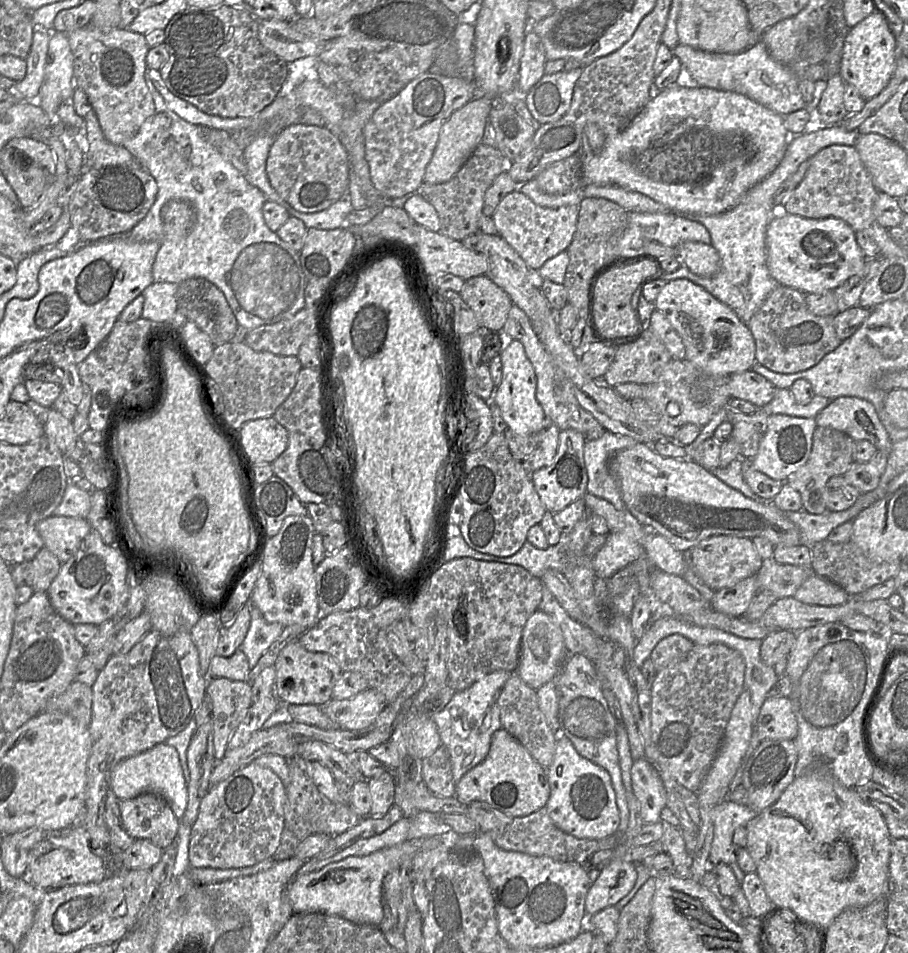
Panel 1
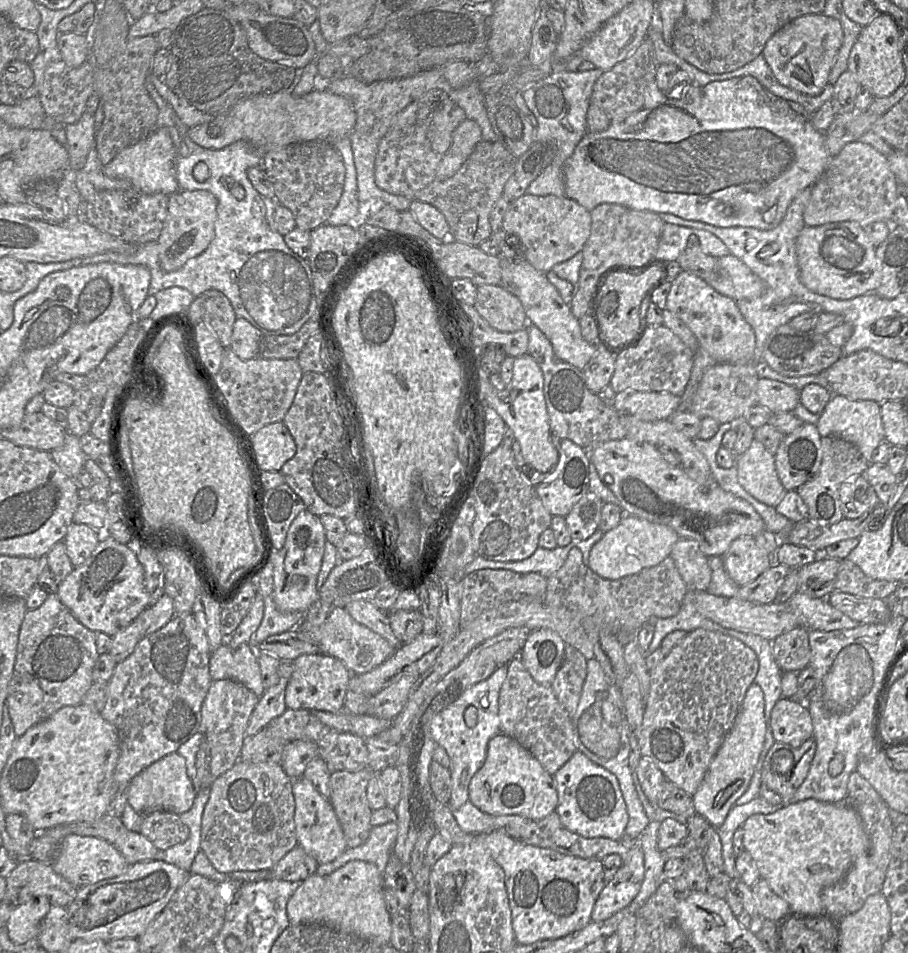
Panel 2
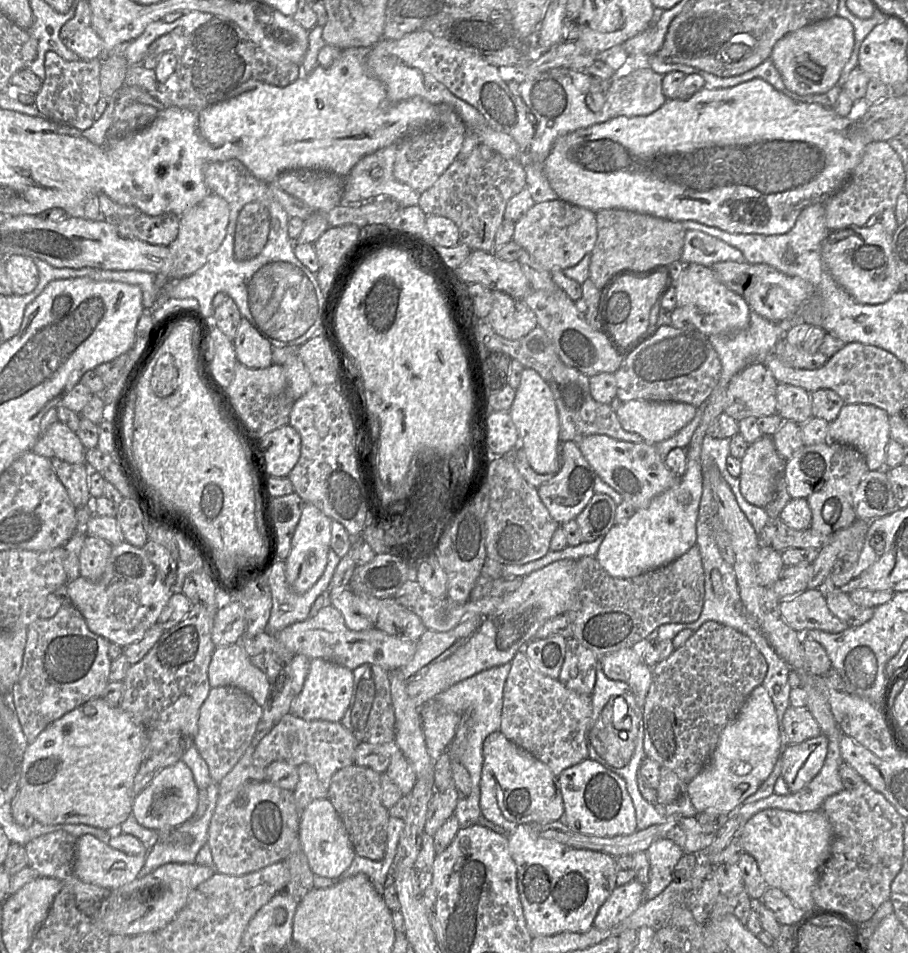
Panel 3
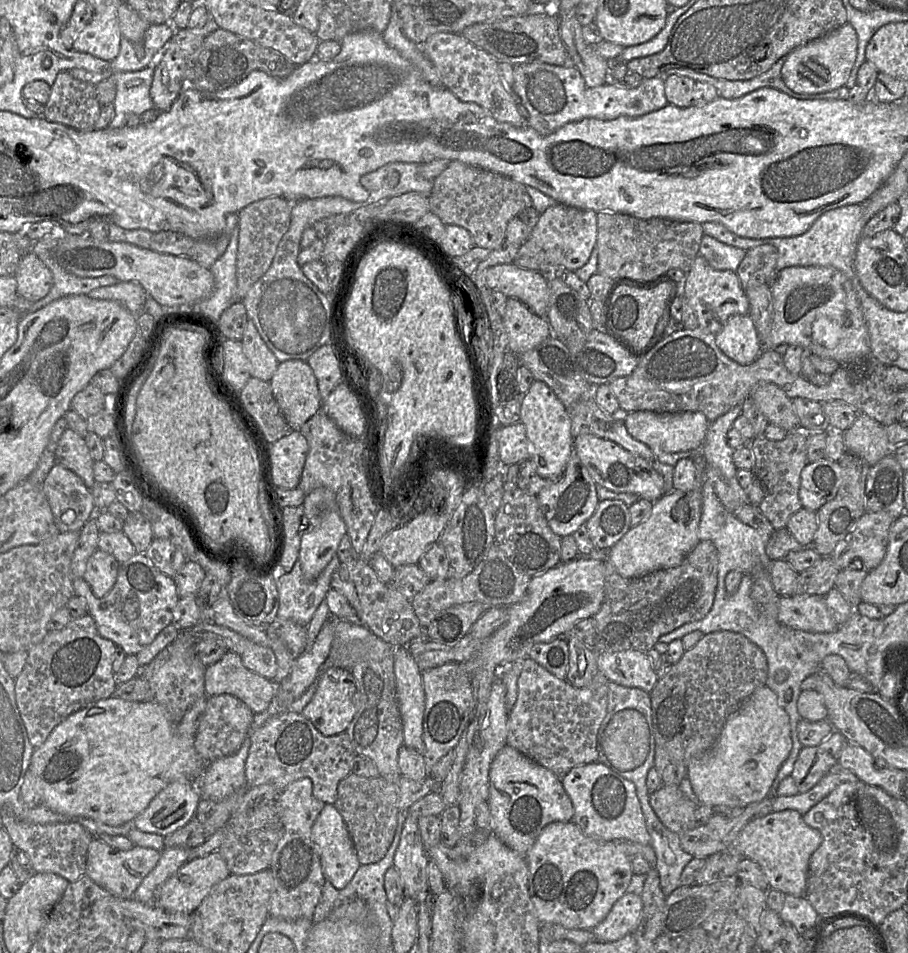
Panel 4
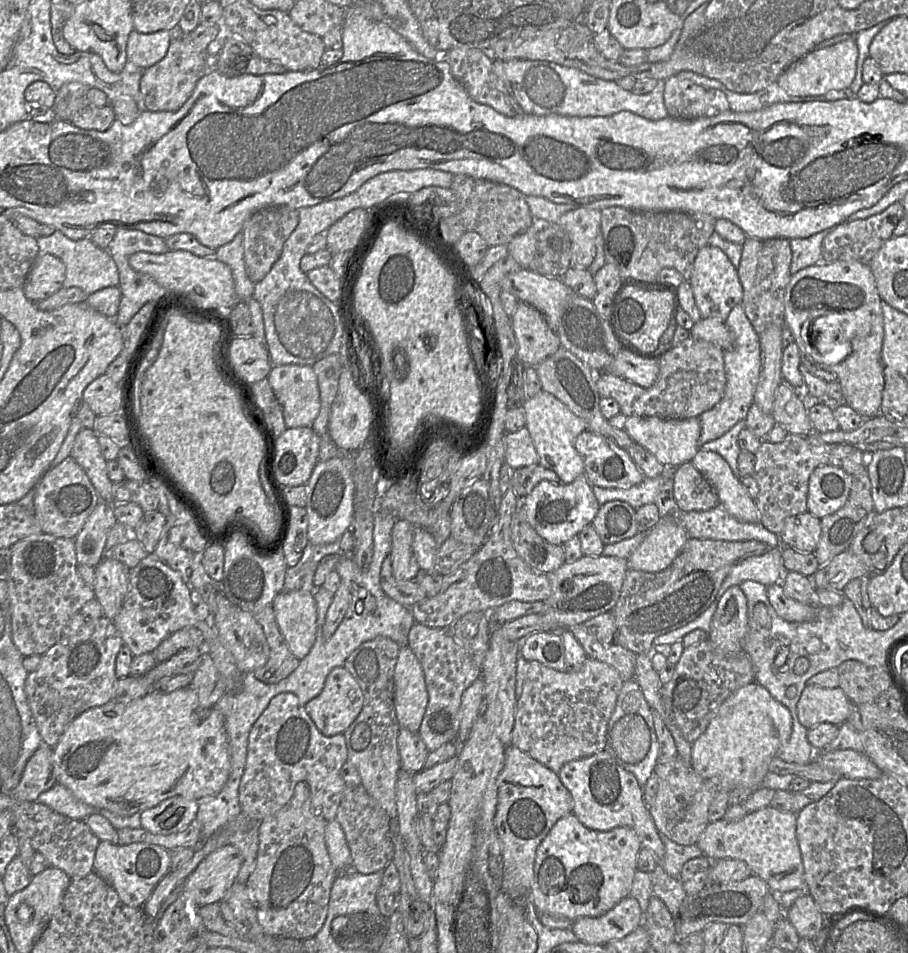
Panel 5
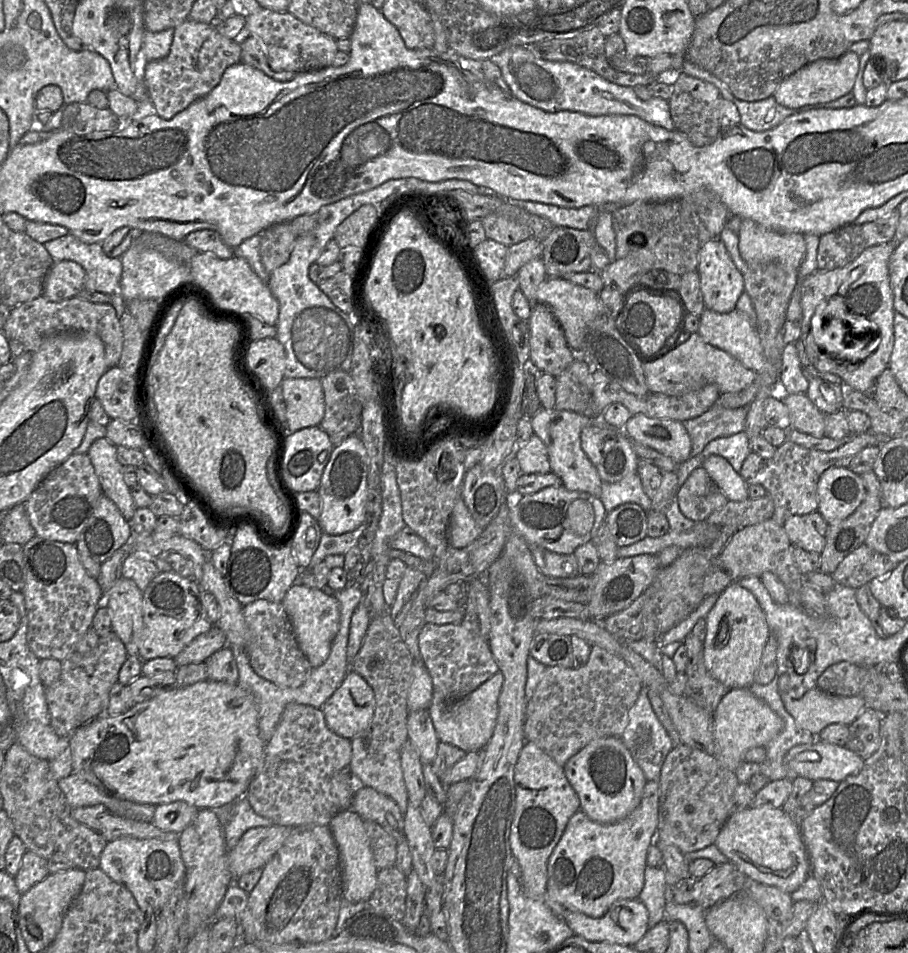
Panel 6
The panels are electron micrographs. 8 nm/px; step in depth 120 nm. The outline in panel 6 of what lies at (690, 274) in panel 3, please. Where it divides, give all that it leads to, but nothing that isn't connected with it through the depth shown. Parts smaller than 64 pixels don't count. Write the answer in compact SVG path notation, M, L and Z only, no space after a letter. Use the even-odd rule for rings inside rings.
M719 238L702 247L697 271L705 309L723 314L735 310L744 291L744 278Z

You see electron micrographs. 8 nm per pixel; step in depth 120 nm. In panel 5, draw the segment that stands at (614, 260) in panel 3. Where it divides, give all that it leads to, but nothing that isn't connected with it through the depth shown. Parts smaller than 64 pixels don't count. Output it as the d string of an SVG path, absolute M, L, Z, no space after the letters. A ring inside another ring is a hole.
M613 206L601 210L600 229L604 239L606 263L613 264L619 270L622 279L626 277L650 281L658 277L664 268L679 271L685 281L692 275L695 258L701 248L708 245L708 240L715 232L716 218L704 213L682 211L637 211Z

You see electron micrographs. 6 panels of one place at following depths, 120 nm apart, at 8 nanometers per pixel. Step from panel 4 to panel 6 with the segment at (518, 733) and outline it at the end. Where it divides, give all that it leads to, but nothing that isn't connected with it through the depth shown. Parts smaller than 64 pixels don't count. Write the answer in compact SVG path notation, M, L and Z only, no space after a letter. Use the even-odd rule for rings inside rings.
M592 646L586 665L580 669L548 666L525 710L525 743L533 742L557 764L566 762L592 740L621 737L629 722L629 710L643 683L620 656Z

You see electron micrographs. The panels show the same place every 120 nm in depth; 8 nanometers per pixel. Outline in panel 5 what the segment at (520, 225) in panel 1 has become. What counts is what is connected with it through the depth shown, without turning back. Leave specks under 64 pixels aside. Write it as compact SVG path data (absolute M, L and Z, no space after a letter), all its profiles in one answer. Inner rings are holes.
M575 207L558 219L557 224L567 230L572 241L572 267L587 269L593 263L595 239L601 231L601 210Z

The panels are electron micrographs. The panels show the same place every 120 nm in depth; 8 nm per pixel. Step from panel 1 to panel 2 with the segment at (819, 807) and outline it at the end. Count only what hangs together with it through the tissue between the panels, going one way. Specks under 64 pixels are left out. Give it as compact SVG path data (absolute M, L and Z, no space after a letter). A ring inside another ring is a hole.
M806 799L799 802L787 804L779 810L769 814L751 815L745 820L741 828L743 830L744 849L751 855L752 859L755 861L760 874L760 878L764 879L767 882L767 884L775 894L780 896L788 903L791 910L814 916L825 916L833 914L823 908L820 900L821 892L824 888L839 882L849 870L855 859L864 854L869 848L869 838L864 830L858 814L852 807L845 803L828 803L821 802L816 799Z

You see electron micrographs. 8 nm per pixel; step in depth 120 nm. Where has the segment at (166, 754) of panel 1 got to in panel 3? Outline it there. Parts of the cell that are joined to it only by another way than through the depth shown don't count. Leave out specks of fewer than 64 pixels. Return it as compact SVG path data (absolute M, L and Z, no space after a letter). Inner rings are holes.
M181 760L160 771L133 800L132 814L137 822L158 831L178 827L190 819L198 807L198 787L189 767Z

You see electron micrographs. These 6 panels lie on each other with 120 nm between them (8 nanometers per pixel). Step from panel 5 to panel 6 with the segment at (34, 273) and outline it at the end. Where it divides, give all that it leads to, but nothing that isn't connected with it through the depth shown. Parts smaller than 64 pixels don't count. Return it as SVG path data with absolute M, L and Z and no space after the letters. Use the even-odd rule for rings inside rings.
M55 262L45 278L42 296L53 302L76 297L84 289L85 276L85 270L76 262Z

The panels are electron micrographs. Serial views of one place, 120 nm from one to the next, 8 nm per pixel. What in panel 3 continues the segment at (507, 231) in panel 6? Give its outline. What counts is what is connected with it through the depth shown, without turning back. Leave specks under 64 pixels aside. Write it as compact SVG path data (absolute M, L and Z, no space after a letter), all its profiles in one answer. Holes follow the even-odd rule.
M479 143L463 160L455 159L437 181L421 193L418 205L427 215L451 219L459 230L459 243L471 250L493 252L496 232L508 201L527 187L525 166Z

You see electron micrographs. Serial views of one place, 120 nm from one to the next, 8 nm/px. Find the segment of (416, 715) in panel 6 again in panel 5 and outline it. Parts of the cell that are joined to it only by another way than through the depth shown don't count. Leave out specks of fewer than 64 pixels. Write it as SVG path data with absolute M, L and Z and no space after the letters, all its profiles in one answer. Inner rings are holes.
M401 728L397 746L402 769L411 773L424 769L429 751L418 732L411 732L406 728Z

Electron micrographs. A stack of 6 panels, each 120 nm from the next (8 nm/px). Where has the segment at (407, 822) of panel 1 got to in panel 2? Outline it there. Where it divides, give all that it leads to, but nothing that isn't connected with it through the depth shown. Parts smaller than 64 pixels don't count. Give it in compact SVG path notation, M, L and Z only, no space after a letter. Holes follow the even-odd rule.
M389 821L372 826L368 839L357 847L348 847L332 862L317 866L315 874L326 876L345 865L350 860L362 860L376 865L381 874L384 873L391 846L396 841L398 824Z

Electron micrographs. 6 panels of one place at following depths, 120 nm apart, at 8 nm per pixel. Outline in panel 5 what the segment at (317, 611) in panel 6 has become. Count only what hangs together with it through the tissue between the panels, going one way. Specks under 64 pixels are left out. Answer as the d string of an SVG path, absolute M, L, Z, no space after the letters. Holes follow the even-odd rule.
M282 591L272 603L276 622L293 655L302 660L317 637L317 606L314 592Z

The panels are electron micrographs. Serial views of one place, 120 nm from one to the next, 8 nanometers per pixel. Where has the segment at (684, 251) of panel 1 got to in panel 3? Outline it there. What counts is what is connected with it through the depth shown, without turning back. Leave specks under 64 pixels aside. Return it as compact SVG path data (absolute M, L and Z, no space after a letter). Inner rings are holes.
M751 264L749 281L743 287L741 296L752 311L760 316L779 322L788 318L796 318L799 323L822 327L822 300L814 287L804 279L788 276L766 264Z

